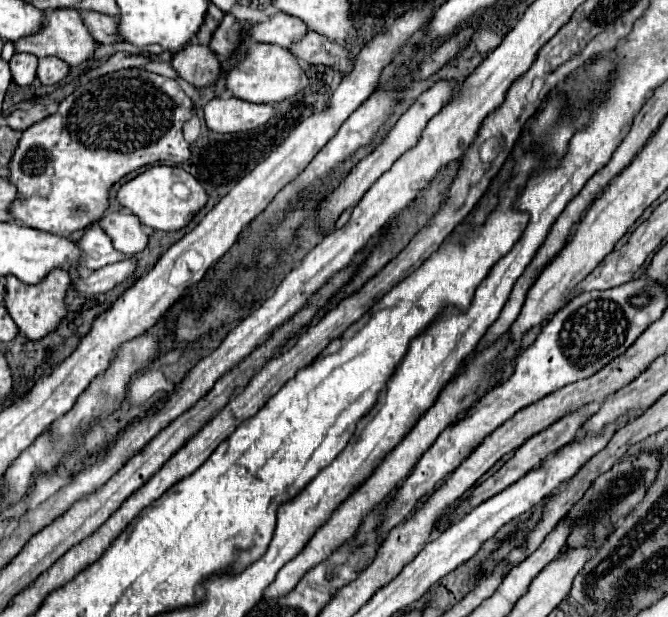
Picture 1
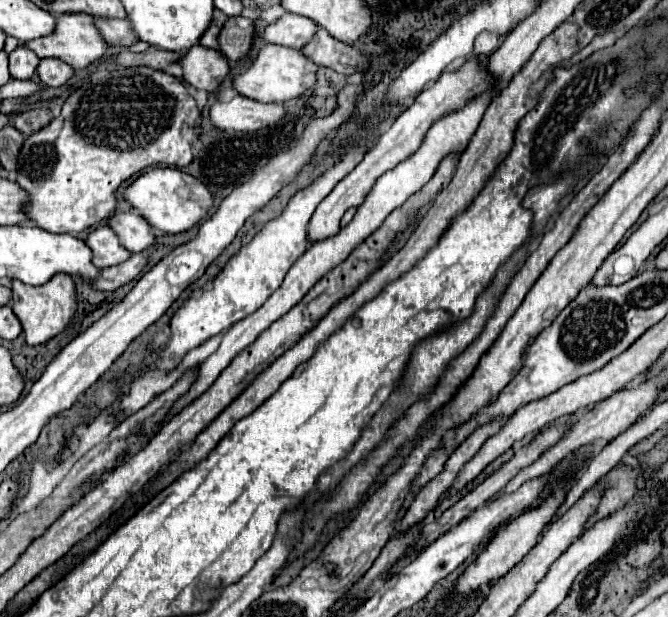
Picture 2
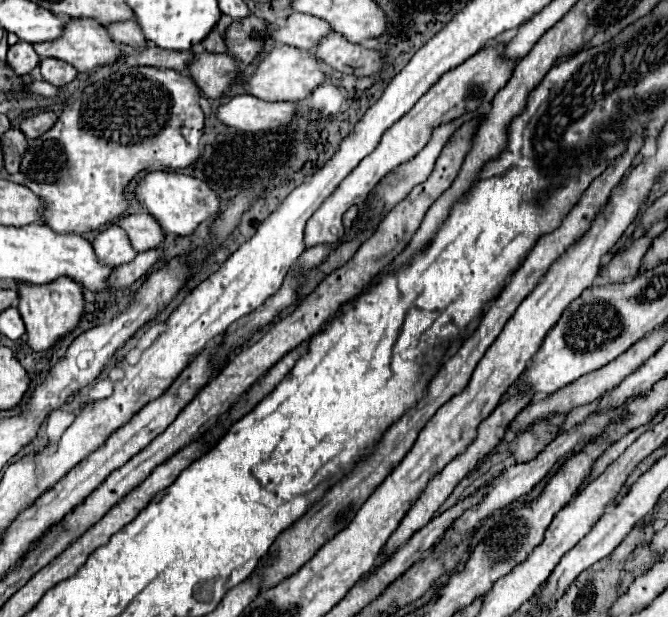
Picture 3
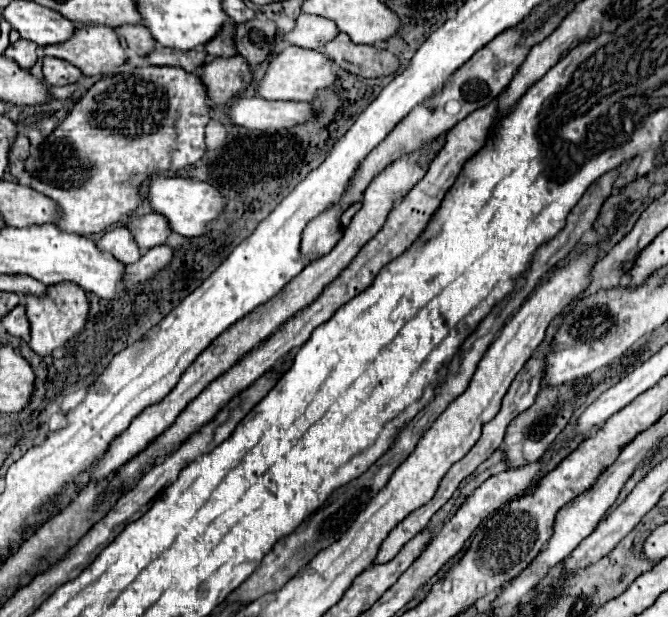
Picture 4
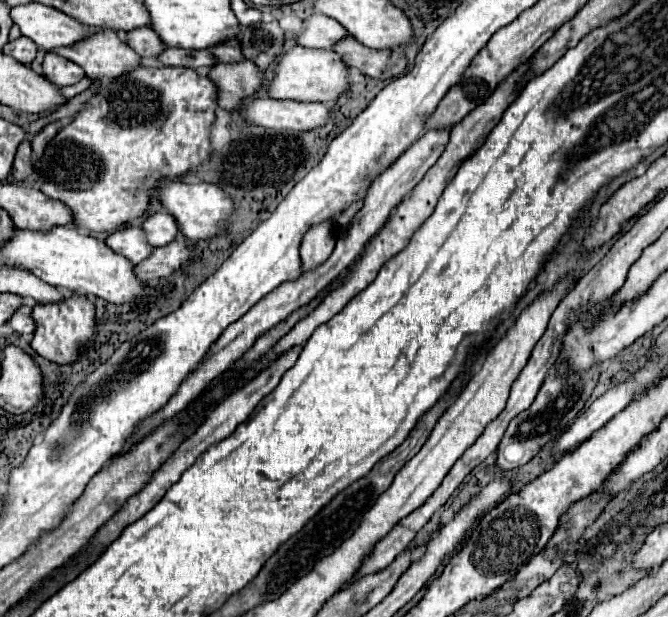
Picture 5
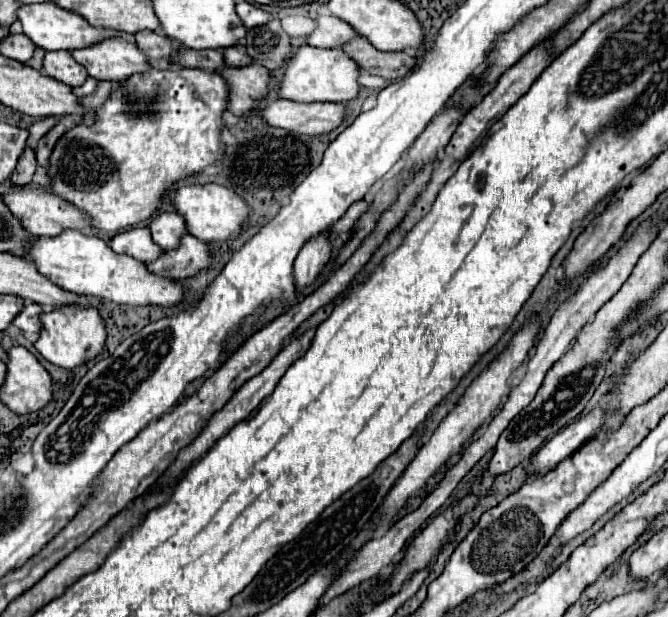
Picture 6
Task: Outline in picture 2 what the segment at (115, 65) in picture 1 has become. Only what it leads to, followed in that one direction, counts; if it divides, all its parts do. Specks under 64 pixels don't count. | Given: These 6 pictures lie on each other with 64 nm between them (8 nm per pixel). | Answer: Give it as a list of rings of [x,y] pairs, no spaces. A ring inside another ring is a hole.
[[[148,48],[144,52],[132,54],[132,52],[124,52],[118,54],[118,66],[150,66],[150,68],[166,68],[170,64],[176,64],[182,58],[180,52],[168,52],[168,50],[156,50],[156,48]]]

